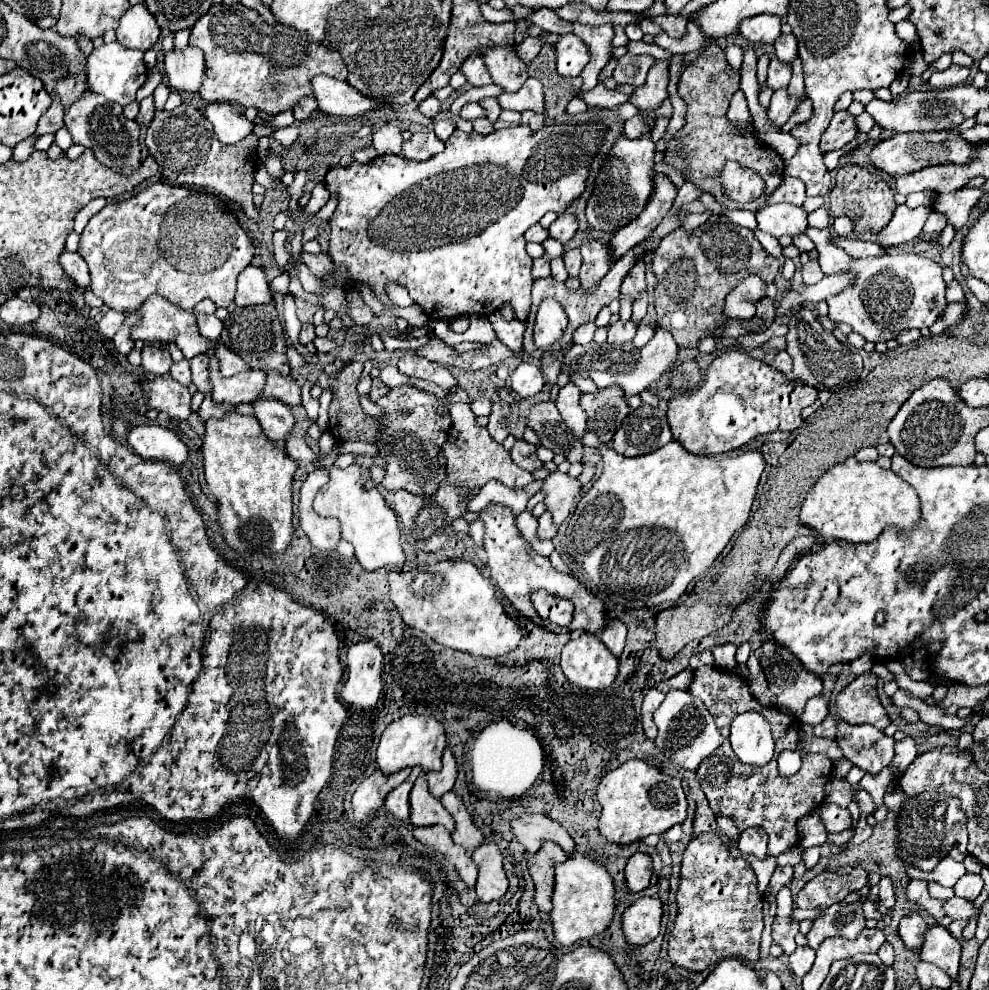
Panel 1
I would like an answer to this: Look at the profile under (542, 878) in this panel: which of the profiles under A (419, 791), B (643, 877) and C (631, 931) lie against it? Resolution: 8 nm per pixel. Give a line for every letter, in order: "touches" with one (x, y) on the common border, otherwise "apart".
A: apart
B: apart
C: apart

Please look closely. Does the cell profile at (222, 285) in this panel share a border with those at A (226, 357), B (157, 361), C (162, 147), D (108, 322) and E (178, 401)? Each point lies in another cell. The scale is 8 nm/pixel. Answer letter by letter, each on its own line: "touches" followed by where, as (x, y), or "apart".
A: apart
B: apart
C: touches (179, 185)
D: touches (116, 311)
E: apart

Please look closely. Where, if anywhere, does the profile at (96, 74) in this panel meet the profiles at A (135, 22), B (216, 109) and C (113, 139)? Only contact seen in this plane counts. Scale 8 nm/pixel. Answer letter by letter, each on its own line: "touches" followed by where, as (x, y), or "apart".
A: touches (129, 48)
B: apart
C: touches (106, 97)

